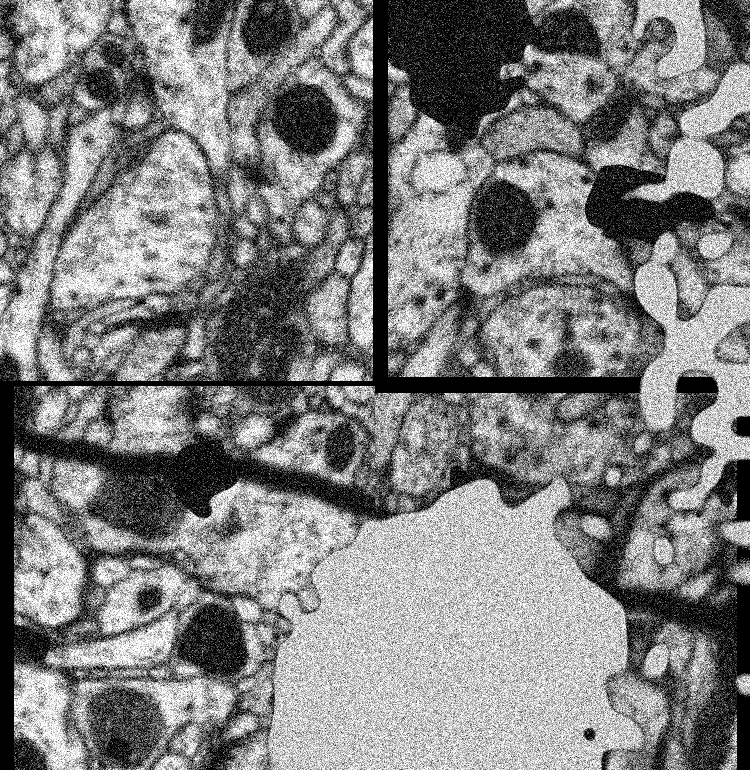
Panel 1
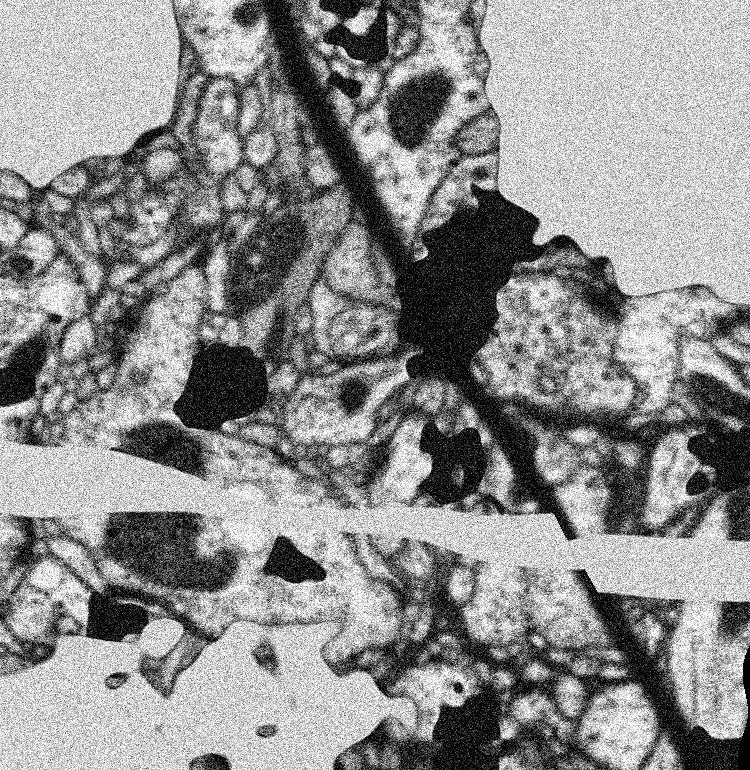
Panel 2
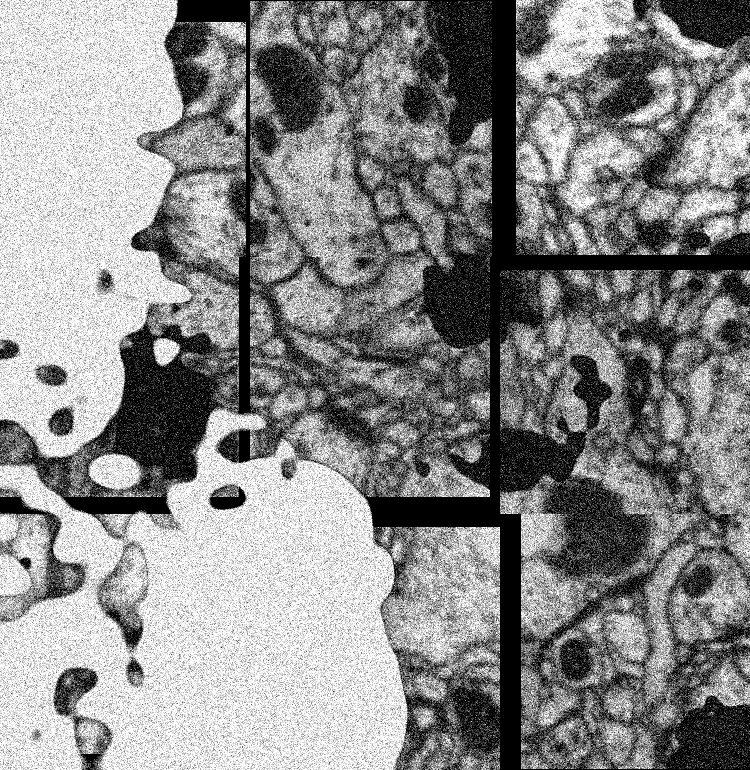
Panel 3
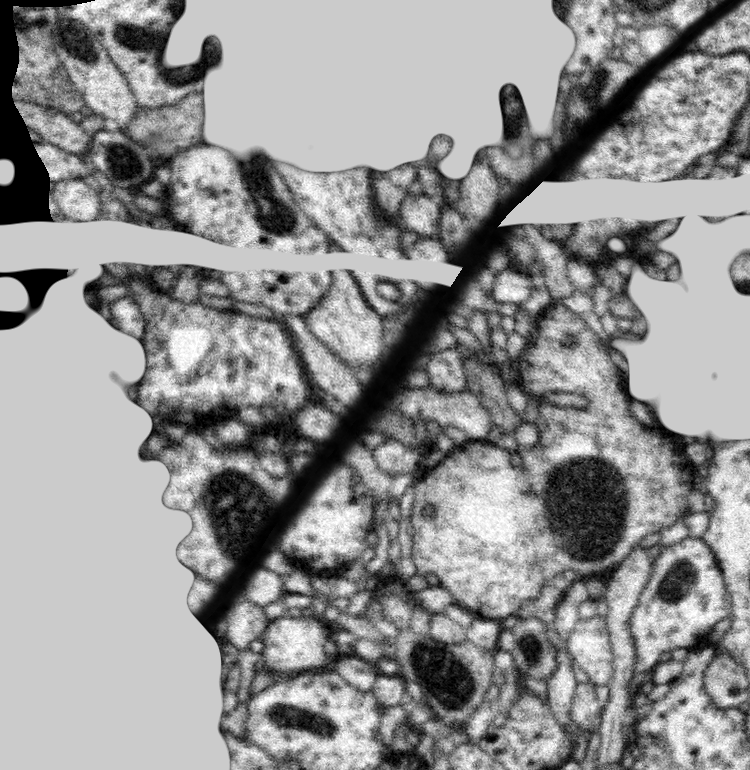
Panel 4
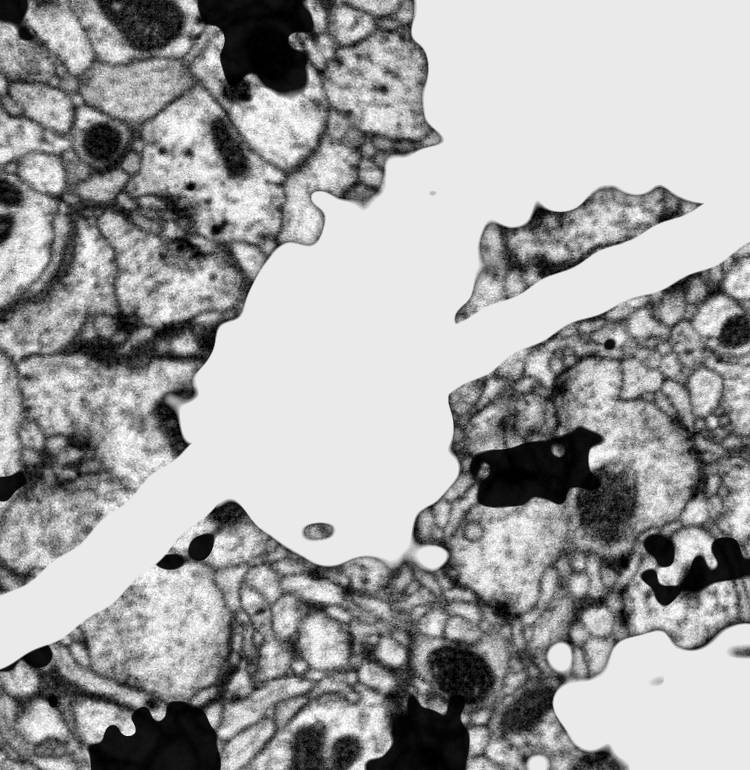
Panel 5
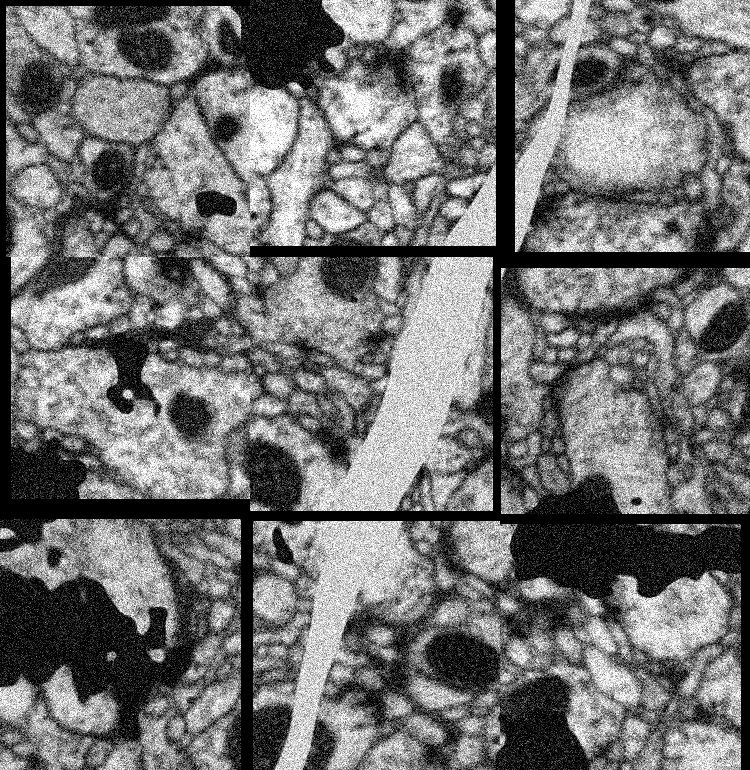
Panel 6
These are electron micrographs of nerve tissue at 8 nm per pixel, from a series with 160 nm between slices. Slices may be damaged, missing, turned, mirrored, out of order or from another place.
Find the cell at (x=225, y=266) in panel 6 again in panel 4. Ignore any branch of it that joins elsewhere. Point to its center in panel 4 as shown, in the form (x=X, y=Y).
(x=325, y=371)

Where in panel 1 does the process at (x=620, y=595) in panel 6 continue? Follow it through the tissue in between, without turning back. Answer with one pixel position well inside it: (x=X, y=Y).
(x=48, y=589)

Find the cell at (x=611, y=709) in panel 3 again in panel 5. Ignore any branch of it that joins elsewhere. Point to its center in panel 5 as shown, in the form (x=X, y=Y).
(x=541, y=731)

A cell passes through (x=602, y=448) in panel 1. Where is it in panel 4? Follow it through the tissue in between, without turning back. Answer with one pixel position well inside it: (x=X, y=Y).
(x=194, y=362)

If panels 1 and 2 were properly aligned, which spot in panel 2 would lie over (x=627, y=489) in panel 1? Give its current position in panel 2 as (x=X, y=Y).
(x=625, y=436)

